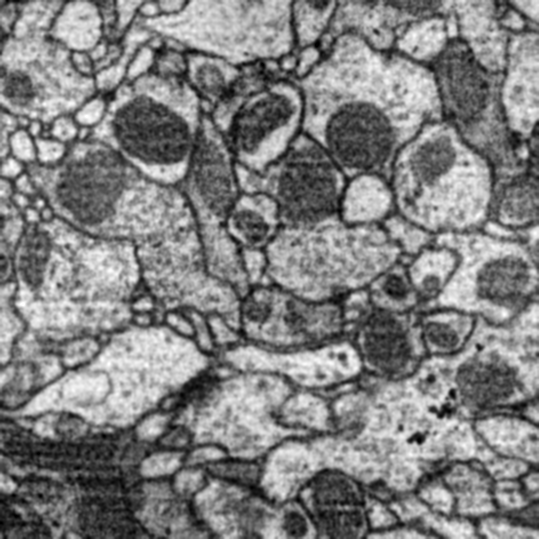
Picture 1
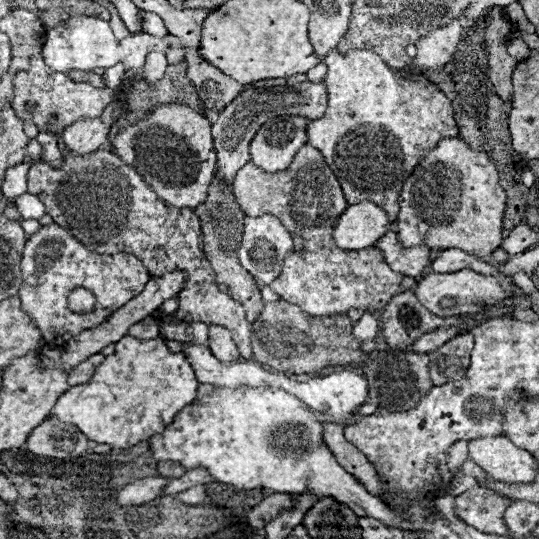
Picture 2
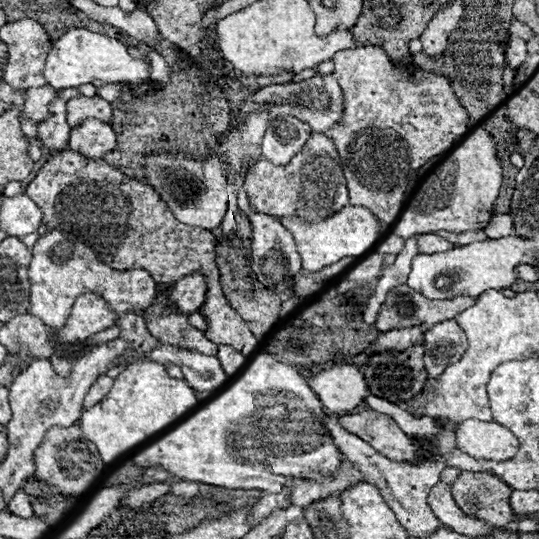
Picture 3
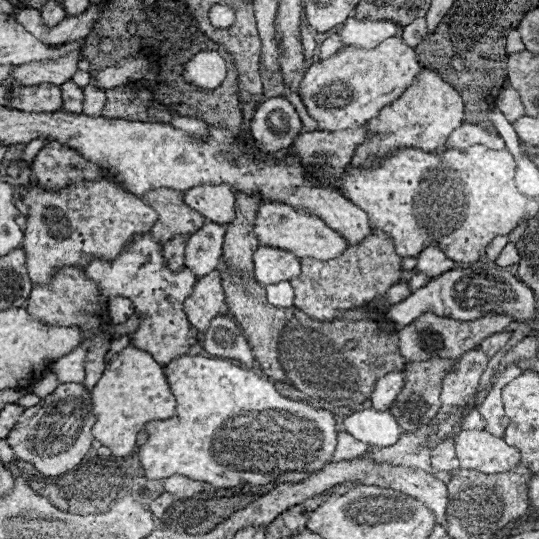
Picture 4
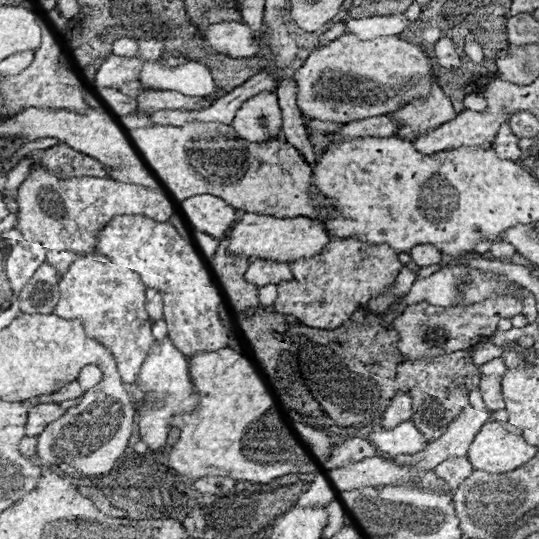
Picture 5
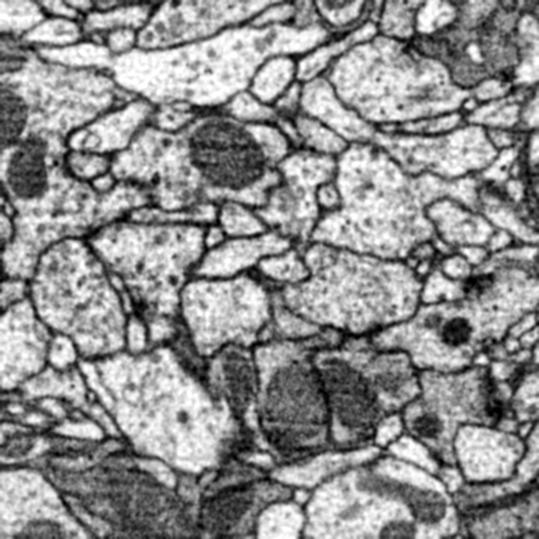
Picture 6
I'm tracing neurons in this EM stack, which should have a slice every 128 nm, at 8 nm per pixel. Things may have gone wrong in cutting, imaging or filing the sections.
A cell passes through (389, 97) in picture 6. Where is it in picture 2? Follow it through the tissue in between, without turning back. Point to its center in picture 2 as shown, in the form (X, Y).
(232, 135)

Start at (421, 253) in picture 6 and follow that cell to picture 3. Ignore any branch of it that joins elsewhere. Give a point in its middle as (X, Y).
(429, 243)

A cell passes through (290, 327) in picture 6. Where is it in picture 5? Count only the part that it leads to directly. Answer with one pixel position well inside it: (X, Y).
(229, 271)

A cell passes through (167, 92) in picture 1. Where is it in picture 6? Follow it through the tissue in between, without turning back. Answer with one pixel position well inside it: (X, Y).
(237, 221)

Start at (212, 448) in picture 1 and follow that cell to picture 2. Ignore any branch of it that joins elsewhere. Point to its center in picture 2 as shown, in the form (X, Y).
(201, 476)

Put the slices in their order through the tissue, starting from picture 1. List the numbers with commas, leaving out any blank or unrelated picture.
1, 2, 3, 4, 5, 6

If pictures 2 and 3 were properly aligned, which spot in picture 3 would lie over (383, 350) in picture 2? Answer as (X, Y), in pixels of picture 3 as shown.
(371, 330)

